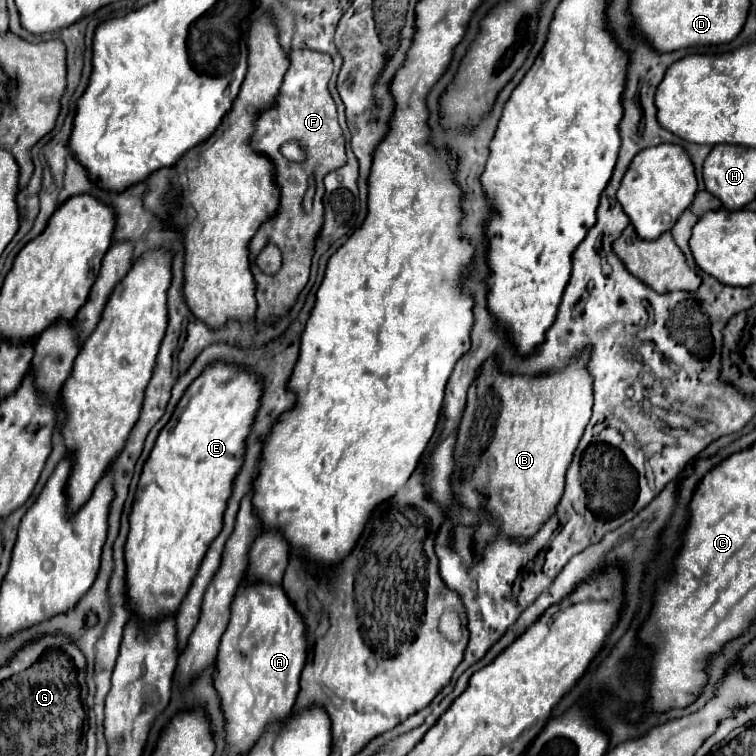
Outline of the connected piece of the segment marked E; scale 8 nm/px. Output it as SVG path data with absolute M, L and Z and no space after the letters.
M210 363L198 379L186 389L170 421L160 431L156 445L144 463L136 499L130 513L130 535L126 541L126 595L130 611L152 621L158 615L176 615L192 577L208 545L216 539L222 527L226 501L232 493L232 483L242 467L246 439L254 425L262 399L262 379L234 363Z

